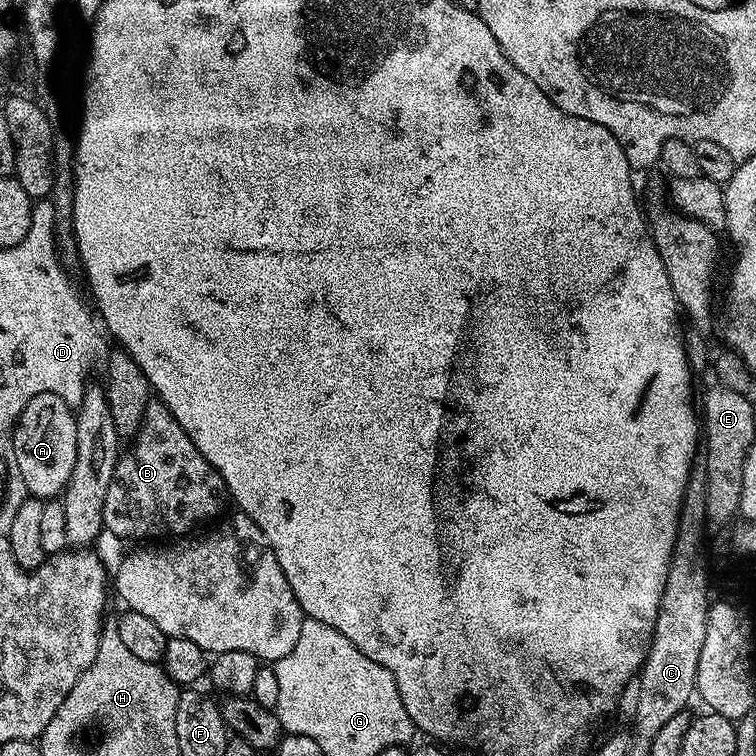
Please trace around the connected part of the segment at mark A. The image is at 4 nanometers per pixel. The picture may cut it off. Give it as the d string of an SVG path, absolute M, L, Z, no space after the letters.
M53 392L30 398L30 402L26 402L26 410L22 410L22 414L16 420L10 443L12 443L11 459L22 474L29 497L45 502L59 497L70 482L78 450L74 409Z

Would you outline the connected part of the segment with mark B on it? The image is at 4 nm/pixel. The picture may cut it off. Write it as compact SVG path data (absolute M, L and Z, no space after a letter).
M149 399L146 406L146 414L142 418L142 426L138 430L138 434L131 441L132 449L125 451L121 455L120 461L116 464L114 470L114 478L110 482L110 490L106 490L106 506L102 506L102 514L104 515L104 527L107 531L118 534L120 539L125 542L131 540L140 540L136 542L156 542L159 536L176 536L172 538L184 538L189 535L191 528L199 526L203 520L215 521L220 511L224 508L224 500L226 501L226 489L224 487L224 479L214 470L214 466L210 466L210 462L206 462L206 458L202 458L202 454L198 450L198 446L194 446L194 442L190 442L190 438L186 434L186 430L182 430L182 426L178 426L178 422L174 418L174 414L170 414L170 410L165 404L161 404L159 399Z

